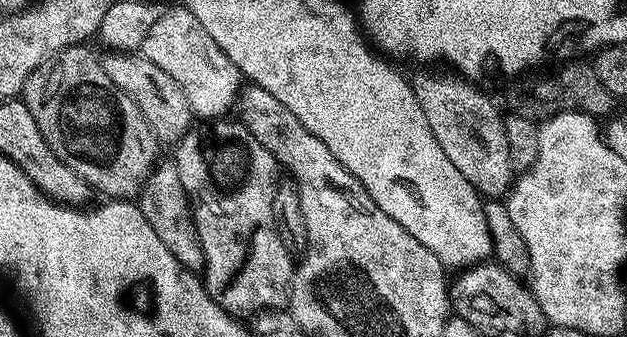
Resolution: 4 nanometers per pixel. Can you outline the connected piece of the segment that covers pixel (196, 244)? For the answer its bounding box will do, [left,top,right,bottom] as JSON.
[136,159,206,274]

